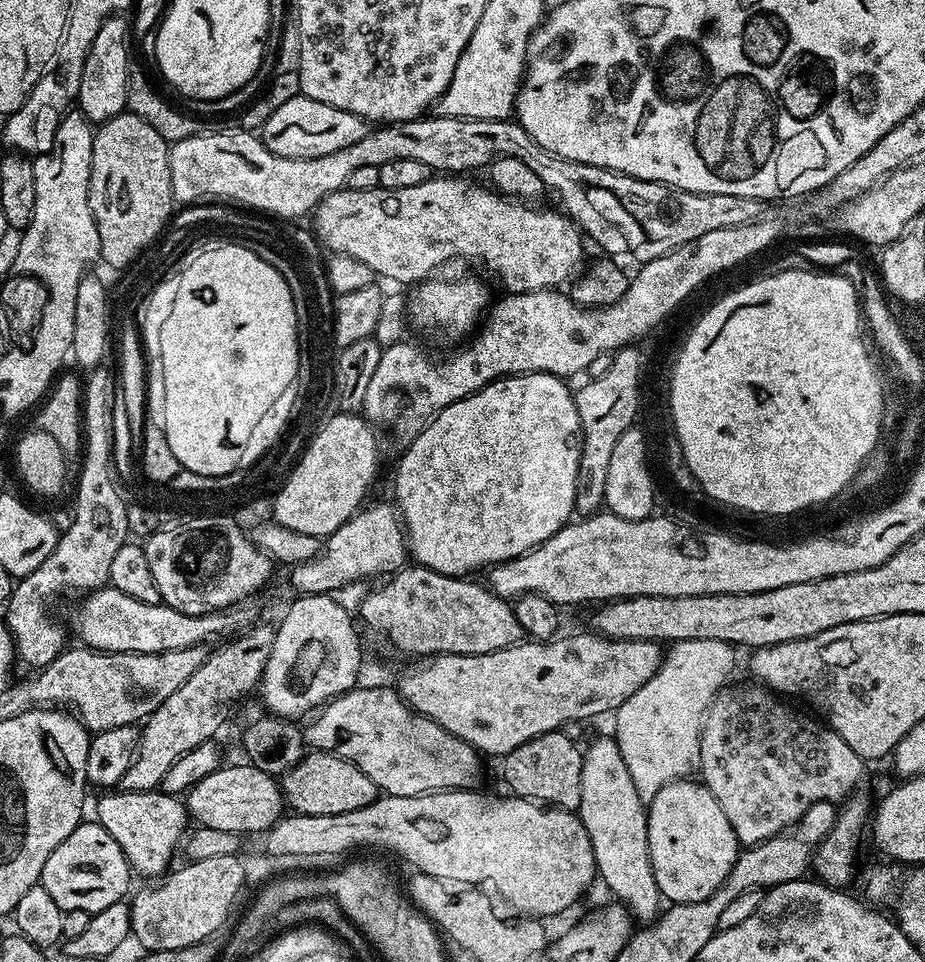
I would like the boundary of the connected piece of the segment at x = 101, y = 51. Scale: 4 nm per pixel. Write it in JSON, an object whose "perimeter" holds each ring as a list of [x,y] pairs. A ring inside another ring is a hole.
{"perimeter":[[[123,15],[111,16],[98,30],[98,38],[94,38],[94,46],[90,46],[90,54],[82,70],[82,82],[76,95],[79,111],[99,126],[104,121],[120,115],[128,107],[128,36],[130,24]]]}

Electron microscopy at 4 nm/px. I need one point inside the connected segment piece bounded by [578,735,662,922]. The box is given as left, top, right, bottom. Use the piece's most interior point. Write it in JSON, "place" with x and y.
{"place":[615,816]}

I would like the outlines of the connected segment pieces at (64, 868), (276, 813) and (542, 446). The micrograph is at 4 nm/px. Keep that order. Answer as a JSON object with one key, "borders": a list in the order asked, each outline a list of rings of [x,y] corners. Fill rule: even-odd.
{"borders":[[[[99,822],[91,823],[80,823],[56,847],[54,854],[46,858],[46,866],[42,866],[39,885],[54,898],[63,913],[70,910],[101,912],[106,910],[106,906],[114,906],[114,902],[124,900],[129,895],[130,869],[128,860],[122,854],[122,846],[110,838]]],[[[241,762],[222,766],[214,774],[206,774],[186,794],[188,815],[197,825],[237,834],[263,834],[280,821],[286,812],[286,801],[277,777],[258,770],[253,764]]],[[[522,372],[519,376],[503,376],[502,379],[487,384],[482,390],[446,406],[414,438],[414,442],[403,449],[404,457],[396,468],[396,500],[406,533],[406,543],[413,560],[421,568],[429,568],[438,574],[458,576],[461,578],[472,574],[475,568],[487,569],[494,564],[501,564],[512,560],[515,556],[523,556],[532,548],[546,542],[573,519],[572,512],[576,508],[576,479],[578,478],[578,462],[580,461],[580,419],[576,409],[576,398],[573,389],[567,388],[565,381],[558,376],[551,376],[549,372]]]]}

